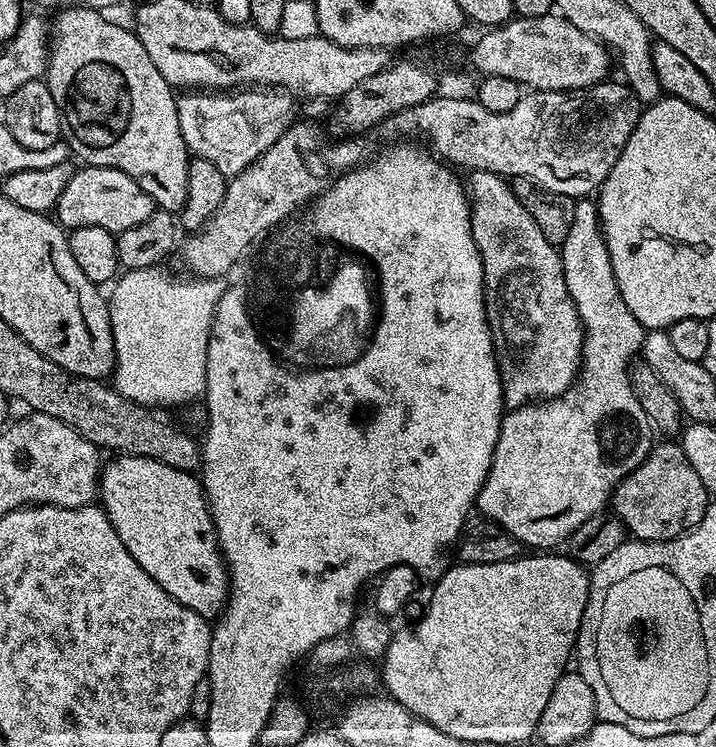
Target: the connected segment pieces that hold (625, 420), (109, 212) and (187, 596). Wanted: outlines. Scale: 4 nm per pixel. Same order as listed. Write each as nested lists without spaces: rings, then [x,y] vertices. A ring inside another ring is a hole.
[[[580,198],[576,200],[574,226],[570,226],[570,234],[566,238],[566,242],[559,245],[558,251],[562,262],[562,270],[564,271],[566,290],[578,310],[581,324],[584,326],[584,348],[580,351],[580,370],[576,380],[561,396],[555,396],[553,400],[533,402],[524,404],[520,408],[513,408],[500,421],[500,437],[494,450],[492,468],[488,471],[488,477],[482,486],[478,501],[479,511],[483,515],[508,531],[515,540],[520,541],[521,545],[528,547],[529,544],[532,547],[529,549],[532,550],[552,550],[555,549],[552,548],[555,544],[562,543],[563,545],[574,534],[578,526],[581,526],[591,516],[603,513],[618,485],[644,461],[654,447],[654,439],[652,440],[654,428],[648,419],[647,412],[643,410],[641,402],[635,396],[630,371],[630,365],[641,355],[646,330],[638,322],[638,318],[634,318],[634,314],[630,314],[626,302],[622,302],[622,294],[618,294],[618,282],[614,278],[614,266],[610,266],[610,254],[606,250],[604,231],[600,229],[600,209],[595,199]]]
[[[84,166],[73,171],[68,189],[56,203],[54,216],[65,230],[98,226],[107,232],[119,234],[134,226],[142,226],[142,222],[146,222],[155,211],[157,206],[150,194],[146,194],[146,190],[142,190],[142,186],[138,186],[138,182],[130,178],[130,174],[122,174],[122,170],[113,168]]]
[[[120,454],[113,460],[116,460],[113,464],[105,463],[103,465],[98,485],[98,500],[104,513],[110,518],[114,530],[118,530],[118,538],[122,538],[122,546],[126,546],[126,550],[130,550],[130,554],[134,554],[134,562],[138,562],[138,566],[142,566],[142,570],[146,570],[146,574],[150,574],[150,578],[154,578],[154,582],[158,582],[158,586],[162,586],[162,590],[166,590],[166,594],[170,594],[170,598],[174,598],[182,606],[194,610],[199,616],[205,618],[219,617],[220,613],[224,611],[224,605],[228,603],[228,593],[230,591],[228,566],[224,562],[224,555],[220,552],[220,543],[216,537],[212,512],[208,509],[208,500],[204,496],[201,481],[193,473],[183,472],[174,466],[166,466],[166,462],[158,462],[154,458]]]

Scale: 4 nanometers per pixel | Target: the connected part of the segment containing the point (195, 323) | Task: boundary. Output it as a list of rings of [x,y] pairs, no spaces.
[[[157,266],[125,271],[111,285],[108,300],[116,351],[114,387],[127,400],[153,410],[203,397],[212,319],[225,289],[220,280],[175,280],[162,269]]]

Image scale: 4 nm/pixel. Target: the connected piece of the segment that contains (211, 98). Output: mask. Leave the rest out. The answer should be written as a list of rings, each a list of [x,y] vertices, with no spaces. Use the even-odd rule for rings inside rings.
[[[265,87],[263,90],[192,90],[184,95],[188,96],[181,95],[176,105],[178,122],[182,126],[189,153],[218,166],[218,170],[222,170],[226,178],[237,176],[262,154],[266,154],[266,150],[270,150],[270,146],[274,146],[274,142],[278,142],[278,138],[282,138],[297,119],[296,100],[287,91],[274,87]]]

